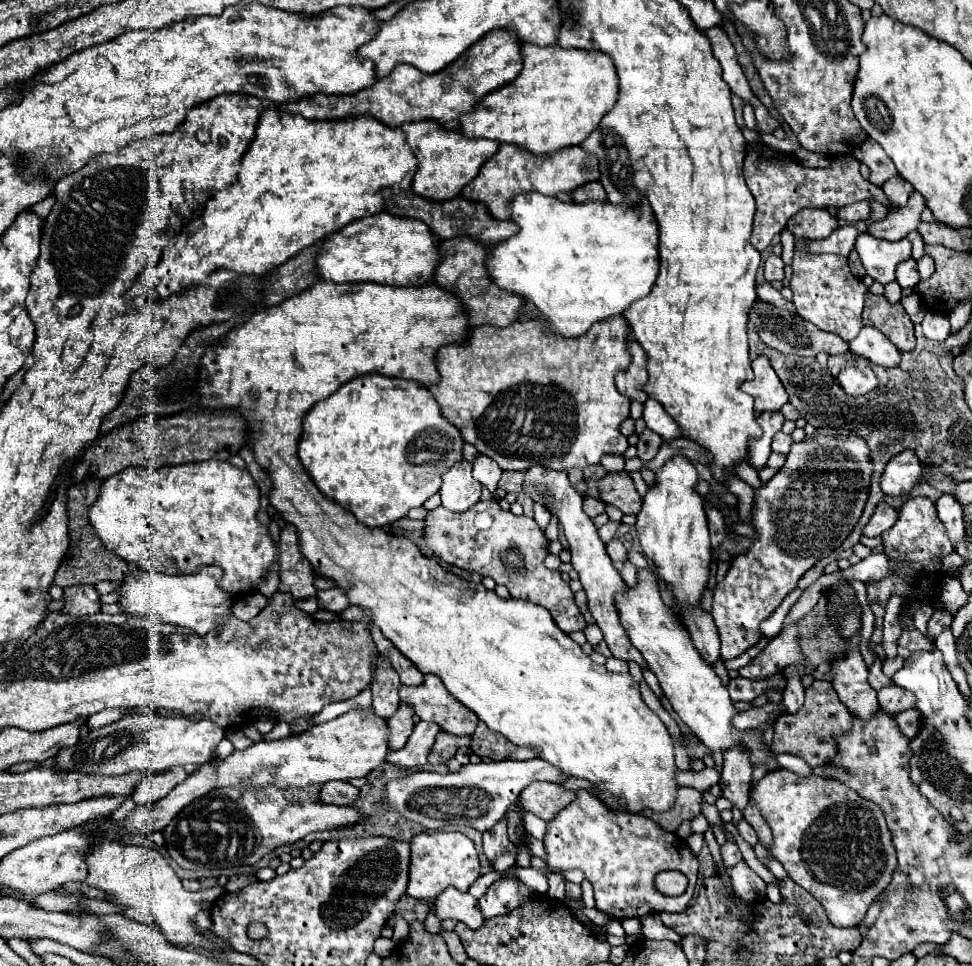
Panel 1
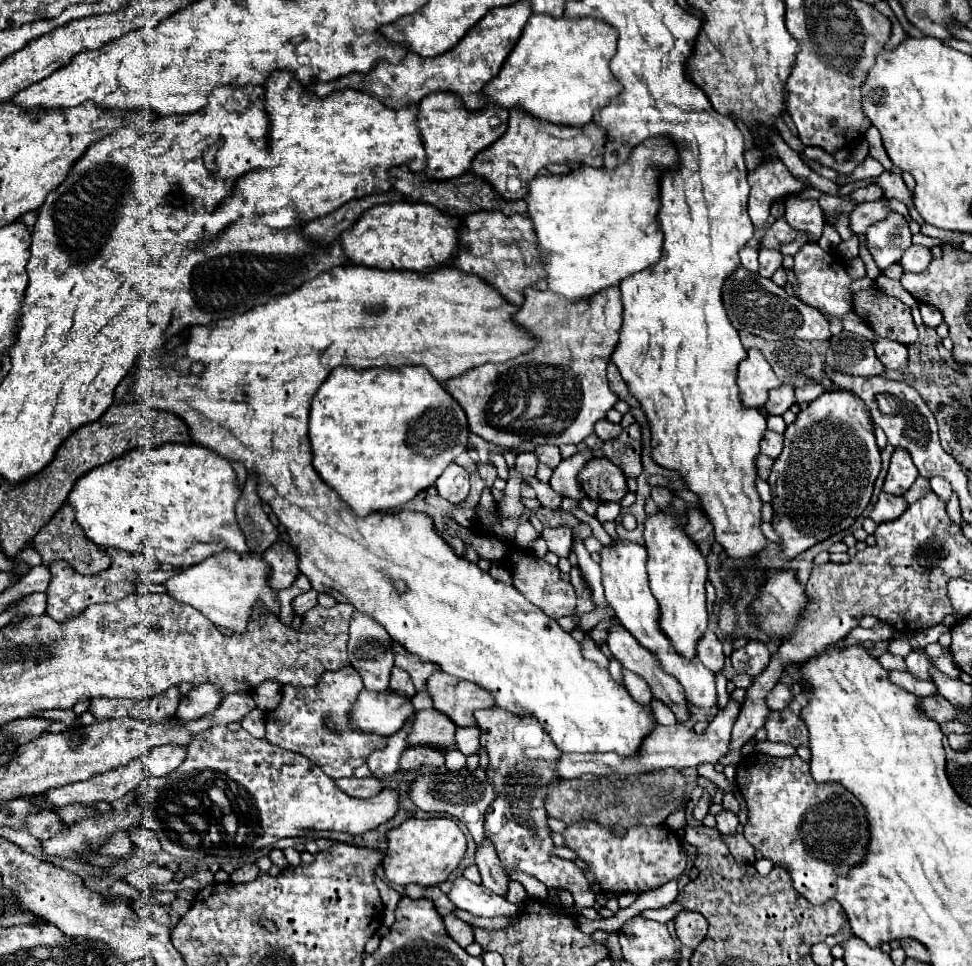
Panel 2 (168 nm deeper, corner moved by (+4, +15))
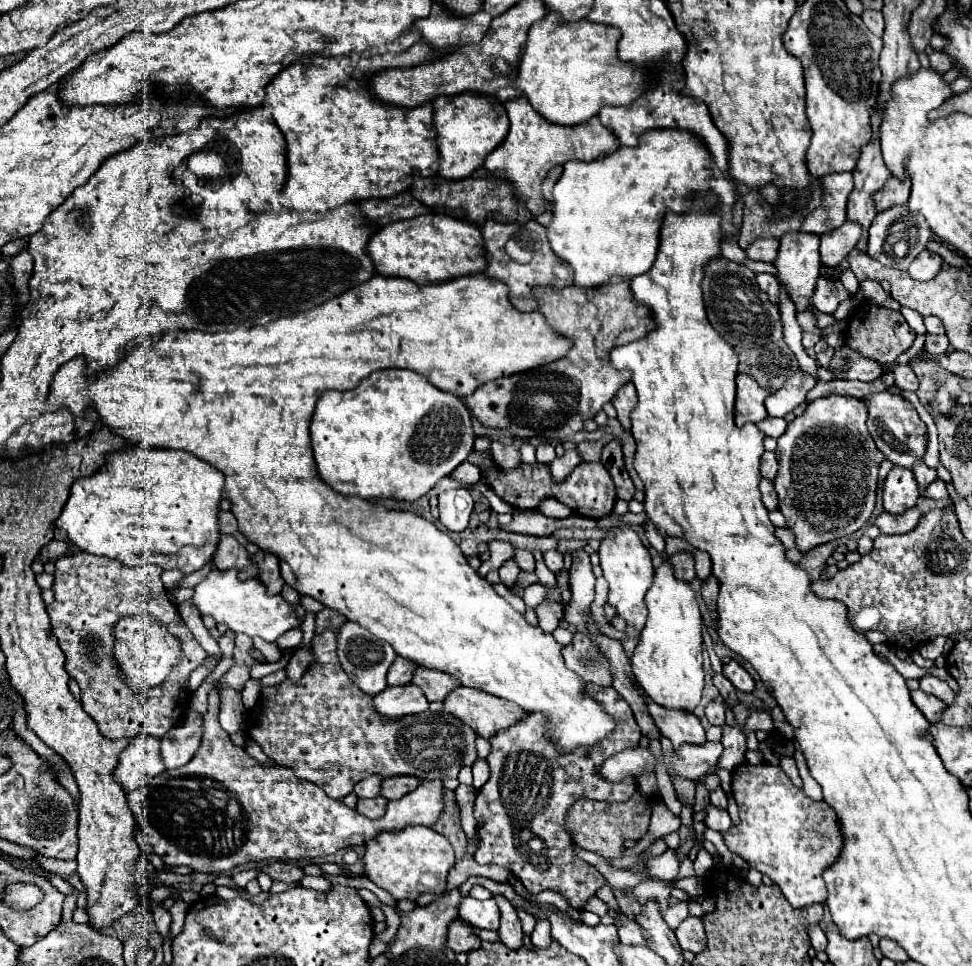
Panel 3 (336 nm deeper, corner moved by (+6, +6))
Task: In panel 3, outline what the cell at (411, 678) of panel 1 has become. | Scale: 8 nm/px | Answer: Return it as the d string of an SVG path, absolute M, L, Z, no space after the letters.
M422 666L414 670L412 684L416 684L424 692L428 702L442 702L450 690L460 686L460 682L456 678L452 678L450 674L422 668Z

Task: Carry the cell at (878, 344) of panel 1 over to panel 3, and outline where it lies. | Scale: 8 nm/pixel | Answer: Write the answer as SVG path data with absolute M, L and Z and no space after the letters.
M896 364L892 370L894 374L894 384L900 388L900 390L916 390L918 388L918 378L916 374L912 372L910 364Z

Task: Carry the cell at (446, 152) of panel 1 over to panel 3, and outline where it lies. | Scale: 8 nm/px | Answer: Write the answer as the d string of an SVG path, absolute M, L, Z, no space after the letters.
M456 94L454 98L438 98L434 104L436 146L440 152L438 176L446 180L468 178L484 164L484 158L500 146L508 134L508 116L502 104L480 94Z

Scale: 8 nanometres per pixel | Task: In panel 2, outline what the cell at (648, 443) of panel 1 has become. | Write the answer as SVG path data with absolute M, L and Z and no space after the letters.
M632 423L616 439L602 445L602 455L618 465L628 479L638 479L638 475L642 473L640 445L640 425Z

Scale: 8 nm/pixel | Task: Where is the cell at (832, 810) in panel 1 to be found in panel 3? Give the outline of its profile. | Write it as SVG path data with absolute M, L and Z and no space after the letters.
M748 762L740 764L732 772L732 796L740 810L740 824L732 826L724 832L726 846L742 856L752 868L766 874L774 884L780 886L782 894L794 908L810 906L810 904L824 904L826 902L826 884L824 884L824 870L832 866L844 846L842 826L838 822L836 812L826 802L810 802L800 788L792 784L792 780L784 774L780 766L772 766L768 762L752 766Z

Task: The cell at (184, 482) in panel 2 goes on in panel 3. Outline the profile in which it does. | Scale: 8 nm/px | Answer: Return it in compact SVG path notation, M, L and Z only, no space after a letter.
M128 448L112 452L96 474L78 478L72 484L70 498L54 526L66 530L70 542L88 554L114 558L126 566L156 564L162 570L176 568L182 574L192 574L214 560L220 542L218 512L222 492L224 476L190 452L170 448Z

